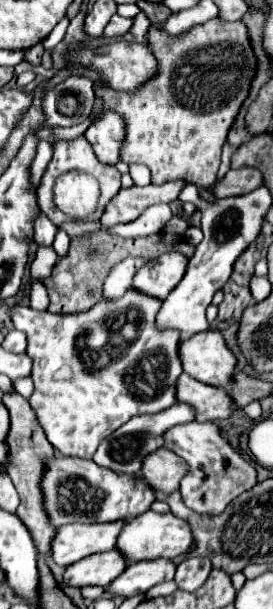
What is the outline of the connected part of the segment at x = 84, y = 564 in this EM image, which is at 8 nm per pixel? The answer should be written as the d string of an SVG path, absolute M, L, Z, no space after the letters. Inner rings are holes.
M98 552L88 558L82 558L70 564L64 572L64 584L84 588L84 586L102 586L108 584L126 568L124 560L120 560L120 552Z

